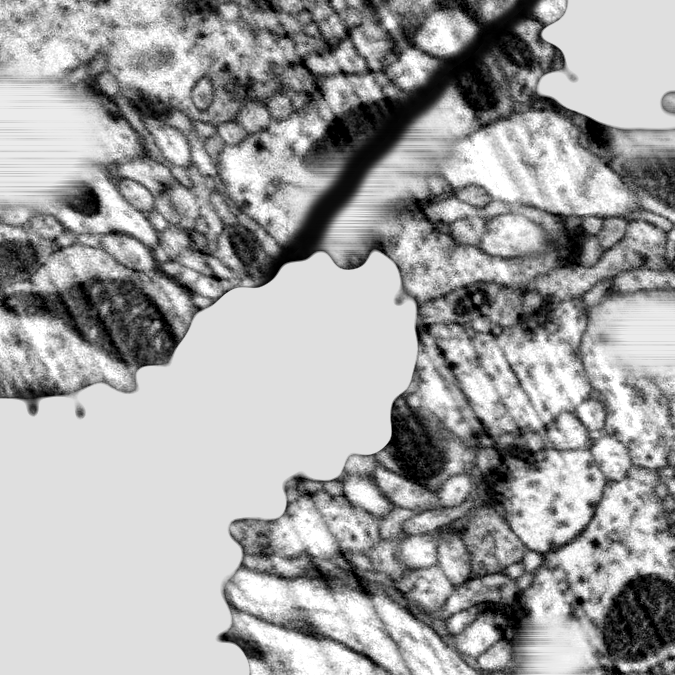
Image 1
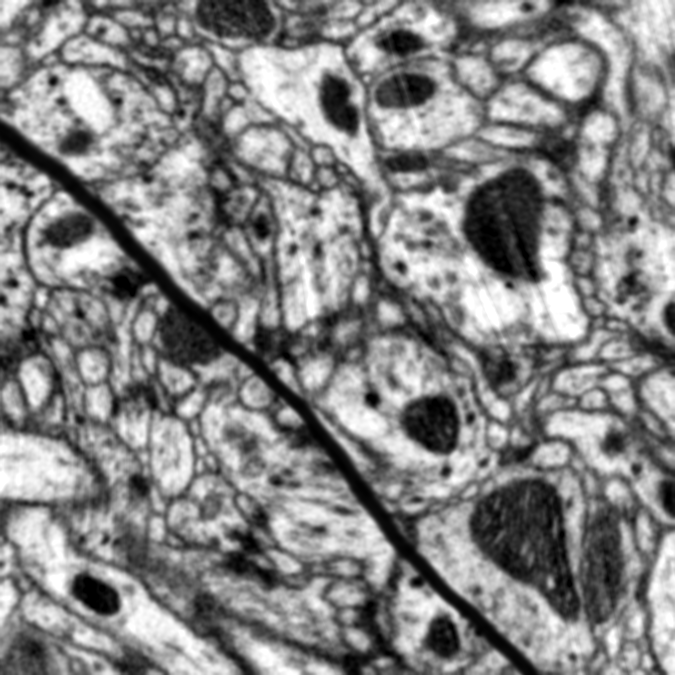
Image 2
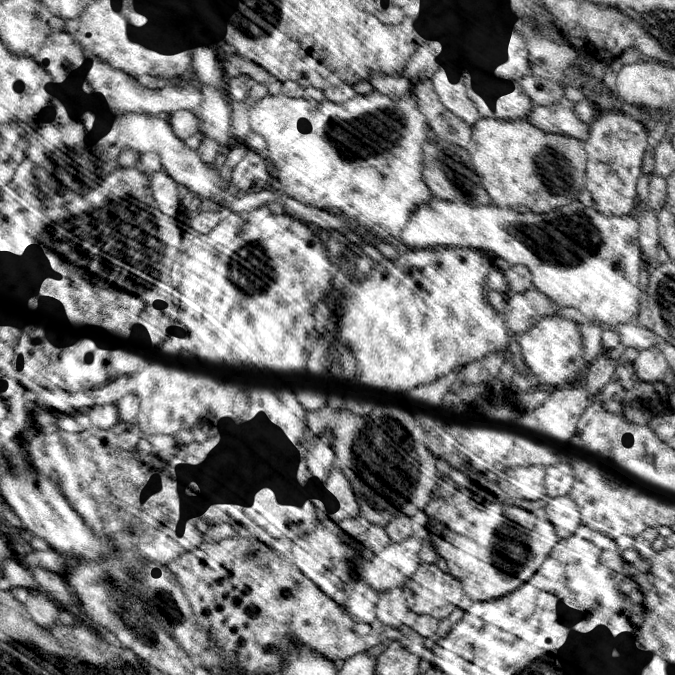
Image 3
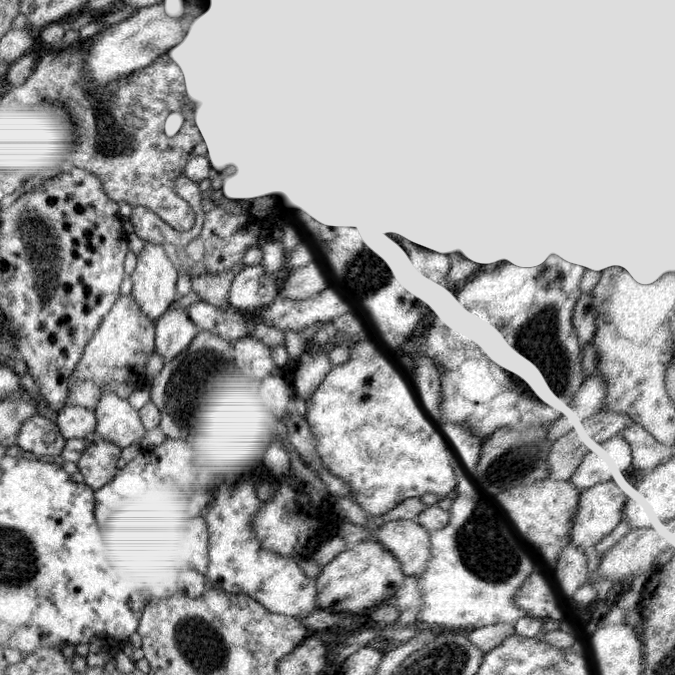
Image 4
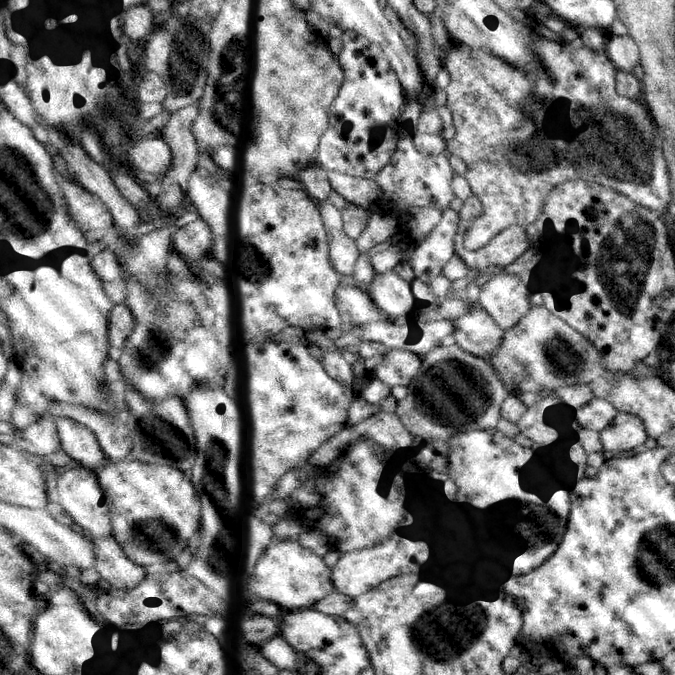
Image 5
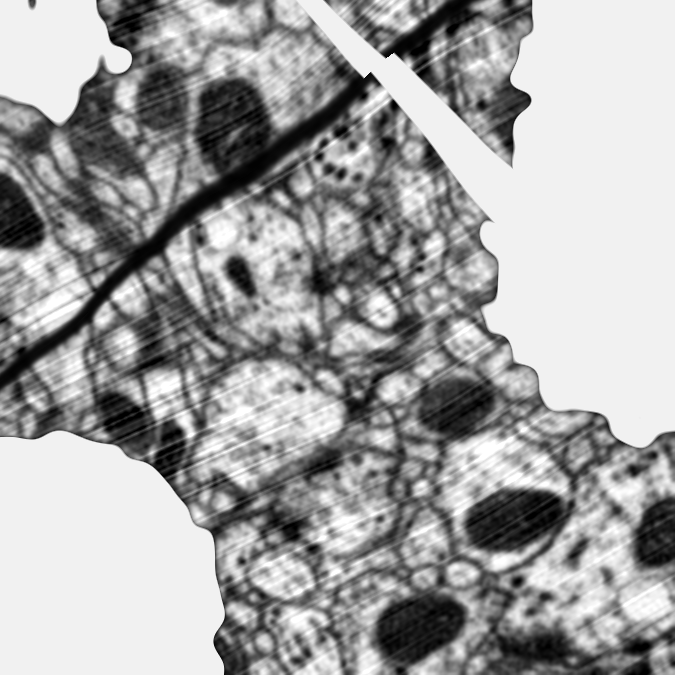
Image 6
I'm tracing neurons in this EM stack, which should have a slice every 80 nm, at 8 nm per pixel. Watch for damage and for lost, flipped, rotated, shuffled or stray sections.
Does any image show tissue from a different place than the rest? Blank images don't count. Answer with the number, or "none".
none

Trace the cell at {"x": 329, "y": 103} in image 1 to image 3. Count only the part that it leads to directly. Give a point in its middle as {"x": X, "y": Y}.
{"x": 359, "y": 160}

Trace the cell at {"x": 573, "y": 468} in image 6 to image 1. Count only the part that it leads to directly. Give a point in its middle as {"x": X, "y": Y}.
{"x": 493, "y": 545}

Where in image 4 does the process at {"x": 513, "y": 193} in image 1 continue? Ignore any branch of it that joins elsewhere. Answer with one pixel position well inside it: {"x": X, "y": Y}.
{"x": 478, "y": 564}

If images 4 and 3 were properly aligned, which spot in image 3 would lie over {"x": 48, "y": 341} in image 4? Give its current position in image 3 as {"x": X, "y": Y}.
{"x": 314, "y": 635}

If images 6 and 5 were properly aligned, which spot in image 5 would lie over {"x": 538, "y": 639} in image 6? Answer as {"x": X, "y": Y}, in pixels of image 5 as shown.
{"x": 556, "y": 647}

